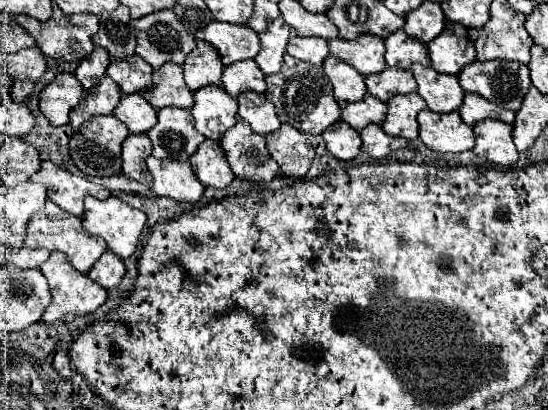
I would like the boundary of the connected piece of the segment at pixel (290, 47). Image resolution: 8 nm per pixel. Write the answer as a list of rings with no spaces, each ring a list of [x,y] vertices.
[[[291,36],[287,42],[287,54],[291,54],[297,60],[311,62],[313,66],[321,66],[323,60],[329,56],[329,46],[323,38]]]

